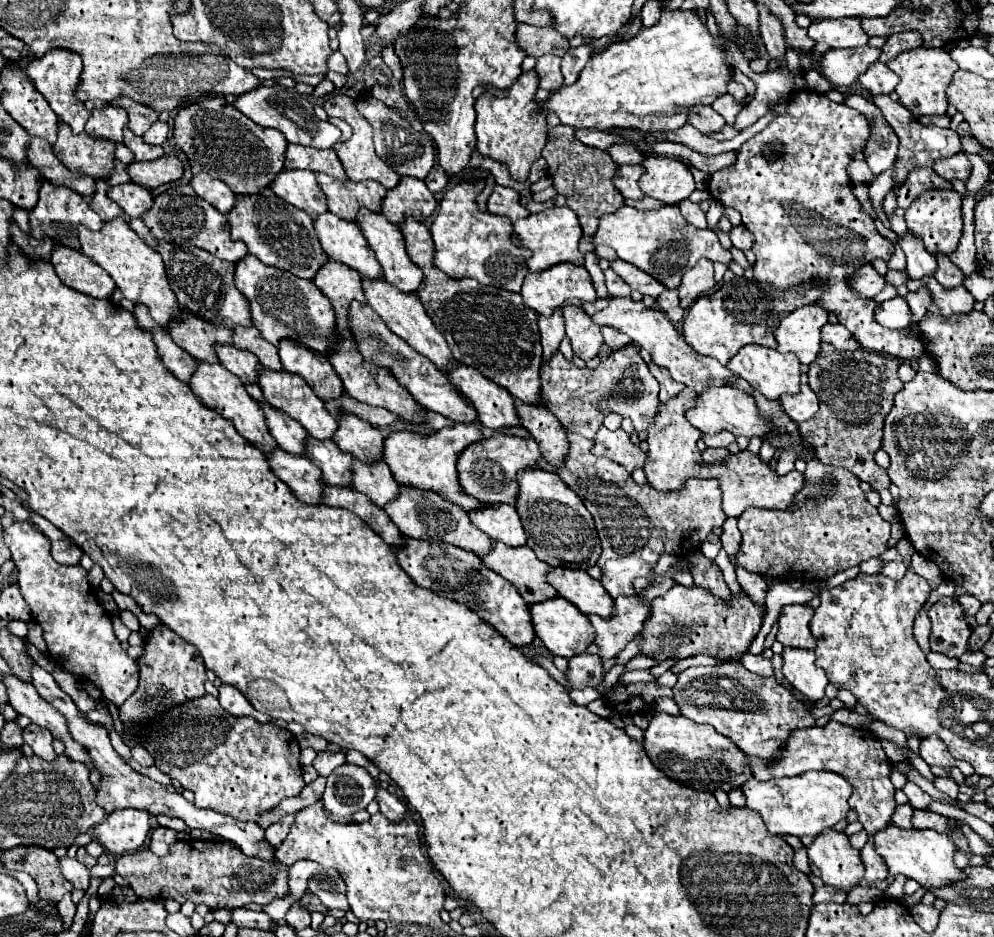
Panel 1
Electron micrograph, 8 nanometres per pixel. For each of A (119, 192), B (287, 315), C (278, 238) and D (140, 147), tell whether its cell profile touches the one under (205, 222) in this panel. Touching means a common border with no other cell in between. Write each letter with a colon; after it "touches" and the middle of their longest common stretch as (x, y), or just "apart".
A: touches (149, 208)
B: touches (241, 258)
C: touches (232, 237)
D: apart

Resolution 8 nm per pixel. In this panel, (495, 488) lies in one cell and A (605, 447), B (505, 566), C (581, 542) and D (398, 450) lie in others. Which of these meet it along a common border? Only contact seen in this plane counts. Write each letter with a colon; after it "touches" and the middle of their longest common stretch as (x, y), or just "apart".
A: apart
B: apart
C: touches (516, 481)
D: touches (457, 473)

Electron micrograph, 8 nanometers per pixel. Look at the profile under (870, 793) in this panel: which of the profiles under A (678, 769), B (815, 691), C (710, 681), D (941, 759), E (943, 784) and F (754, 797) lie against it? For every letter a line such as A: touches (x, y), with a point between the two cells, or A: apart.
A: touches (748, 765)
B: apart
C: touches (780, 747)
D: apart
E: apart
F: touches (813, 770)

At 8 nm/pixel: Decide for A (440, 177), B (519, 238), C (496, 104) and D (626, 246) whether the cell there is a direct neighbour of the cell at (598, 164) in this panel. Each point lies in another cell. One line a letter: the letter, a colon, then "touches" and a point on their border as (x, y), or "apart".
A: apart
B: touches (577, 218)
C: touches (544, 145)
D: touches (603, 214)

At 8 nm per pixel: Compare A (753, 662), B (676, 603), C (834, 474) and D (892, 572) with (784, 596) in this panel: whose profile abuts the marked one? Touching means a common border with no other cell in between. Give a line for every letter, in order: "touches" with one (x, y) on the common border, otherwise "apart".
A: touches (754, 653)
B: touches (757, 632)
C: touches (781, 581)
D: apart

